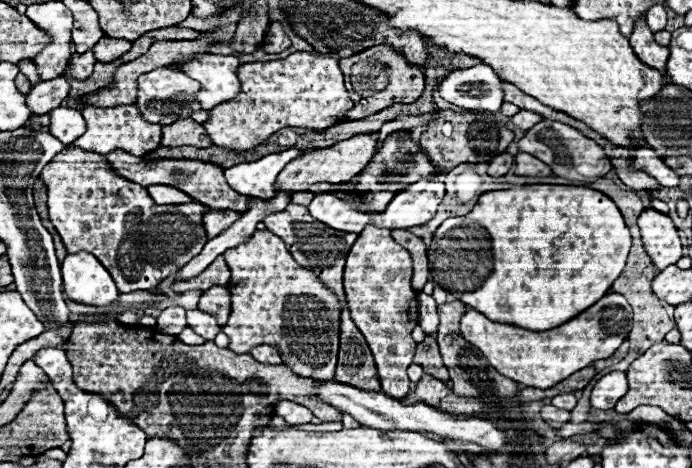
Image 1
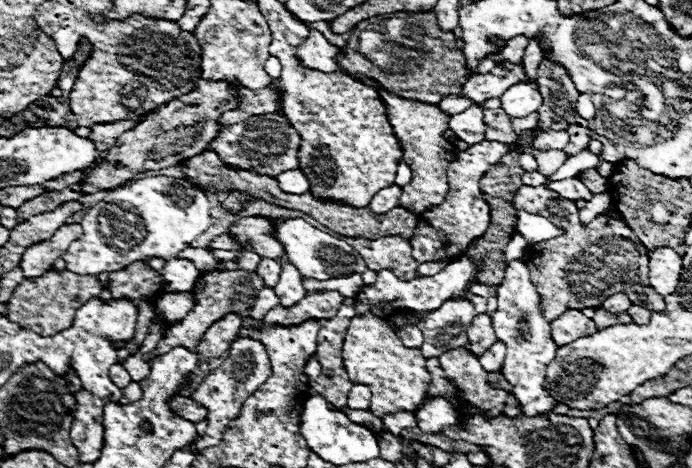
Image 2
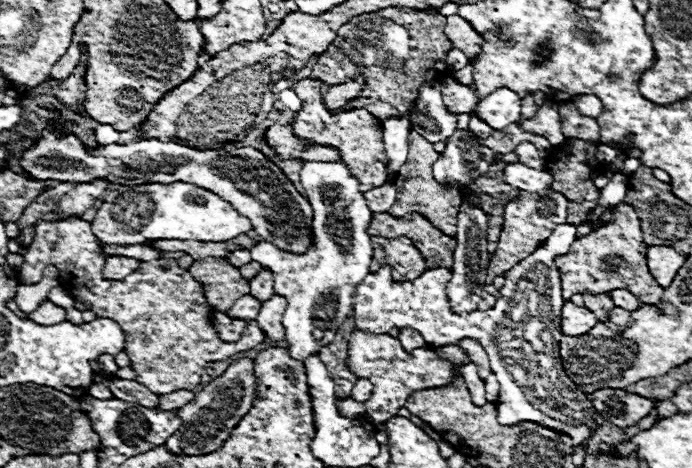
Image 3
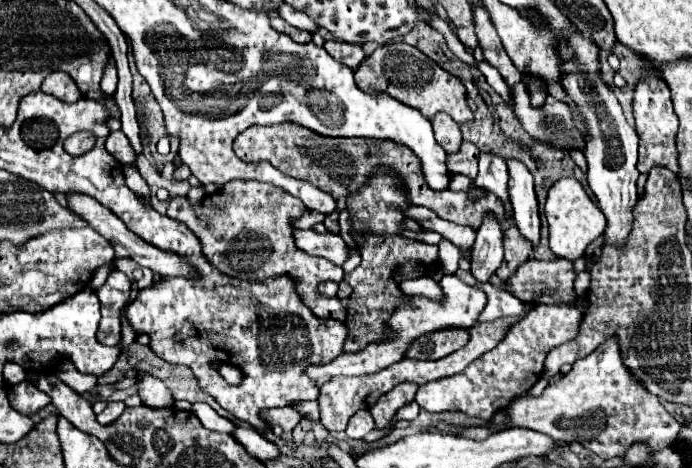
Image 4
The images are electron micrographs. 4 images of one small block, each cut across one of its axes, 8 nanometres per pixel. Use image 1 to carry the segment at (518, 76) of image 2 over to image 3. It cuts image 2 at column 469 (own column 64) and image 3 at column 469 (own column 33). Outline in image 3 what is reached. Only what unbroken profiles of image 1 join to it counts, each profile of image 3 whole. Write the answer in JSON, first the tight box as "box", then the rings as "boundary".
{"box":[442,76,478,114],"boundary":[[[450,76],[442,80],[442,96],[452,114],[470,114],[478,102],[478,96],[470,86],[458,84]]]}

